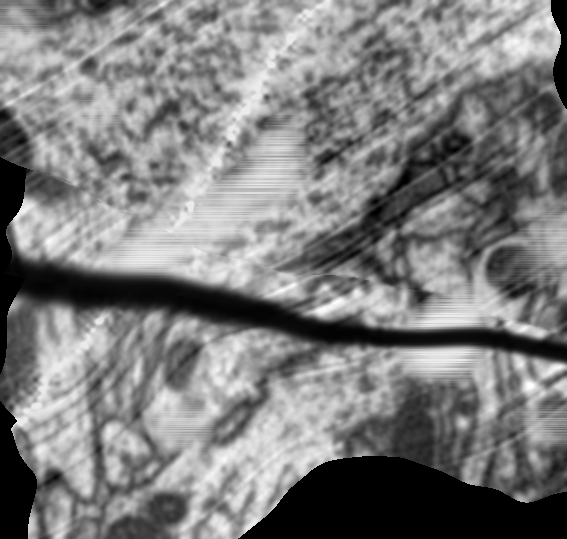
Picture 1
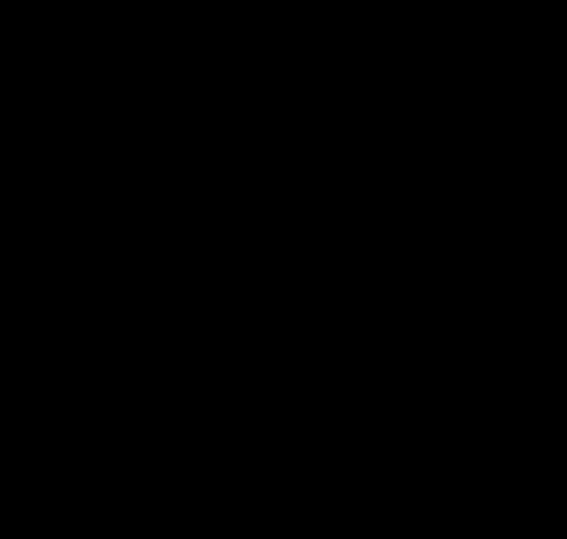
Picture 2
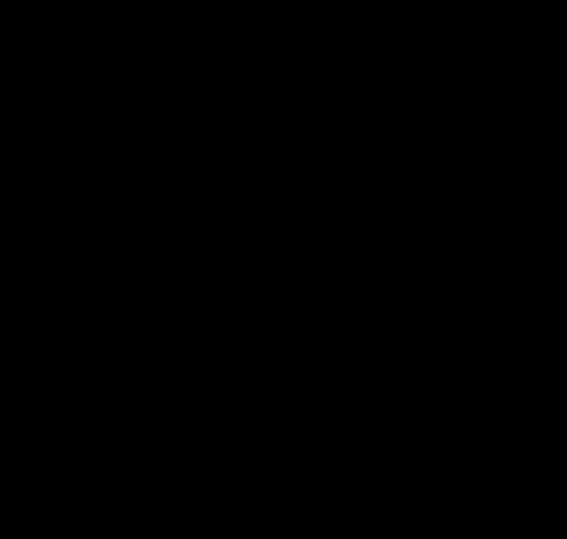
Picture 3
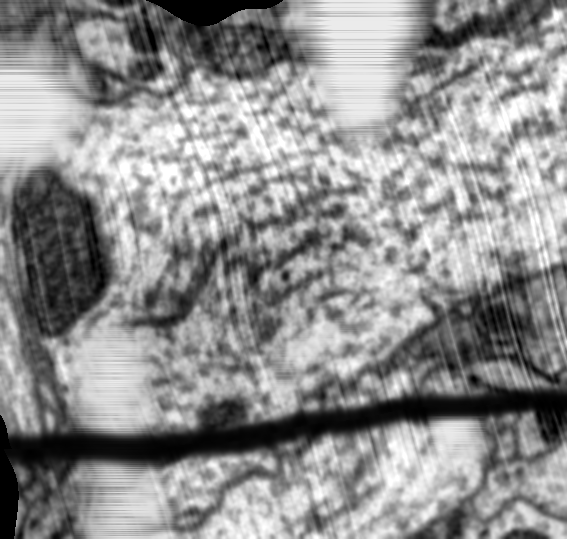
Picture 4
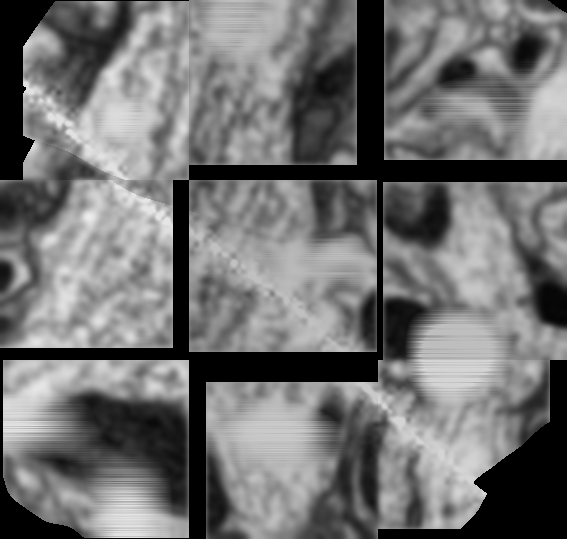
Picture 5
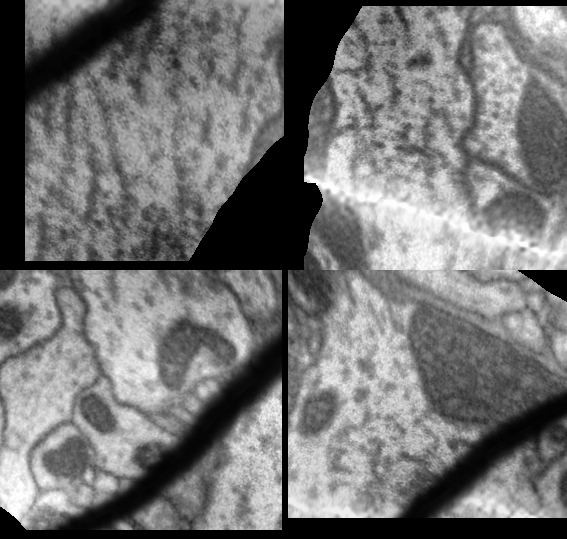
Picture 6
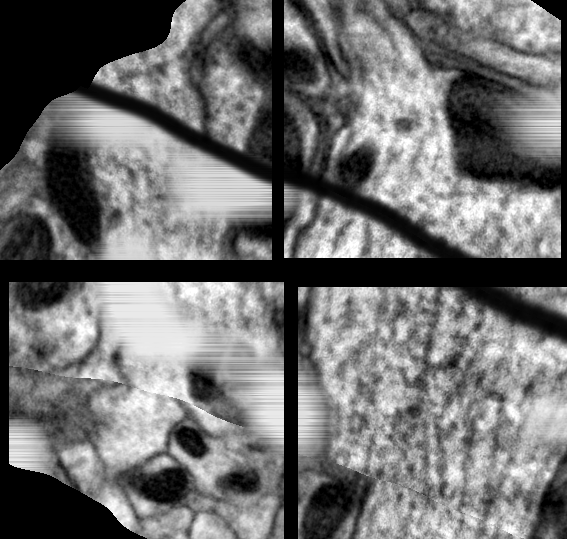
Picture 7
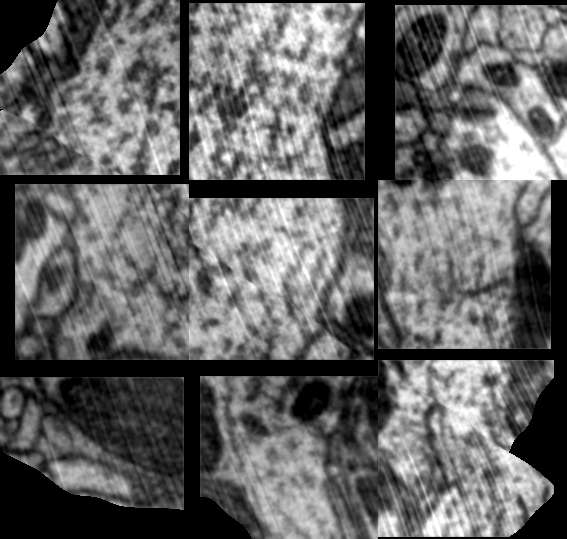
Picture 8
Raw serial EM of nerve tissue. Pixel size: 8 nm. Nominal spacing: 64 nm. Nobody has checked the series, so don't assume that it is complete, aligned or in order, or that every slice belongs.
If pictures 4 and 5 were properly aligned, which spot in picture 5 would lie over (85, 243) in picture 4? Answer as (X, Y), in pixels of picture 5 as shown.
(120, 419)

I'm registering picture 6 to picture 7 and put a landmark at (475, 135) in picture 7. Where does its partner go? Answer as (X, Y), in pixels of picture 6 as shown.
(439, 378)

